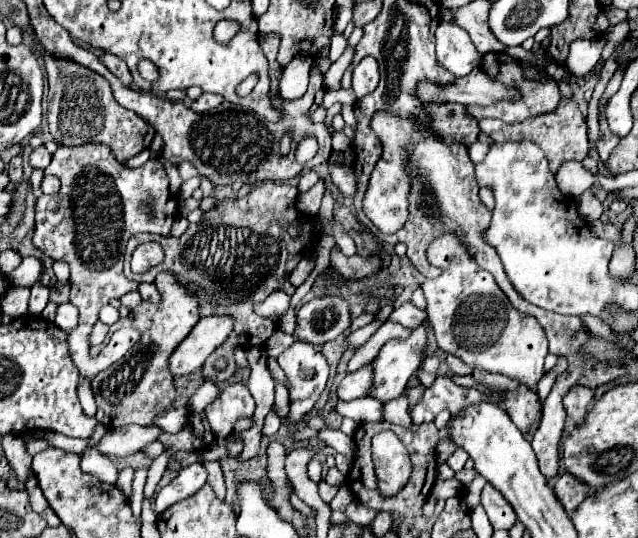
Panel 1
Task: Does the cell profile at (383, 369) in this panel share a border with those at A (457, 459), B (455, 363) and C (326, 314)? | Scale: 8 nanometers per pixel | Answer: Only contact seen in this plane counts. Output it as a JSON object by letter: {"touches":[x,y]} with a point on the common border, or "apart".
{"A":"apart","B":"apart","C":"apart"}

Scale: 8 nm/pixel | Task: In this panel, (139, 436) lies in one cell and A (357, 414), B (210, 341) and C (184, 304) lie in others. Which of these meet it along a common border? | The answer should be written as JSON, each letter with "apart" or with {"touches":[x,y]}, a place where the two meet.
{"A":"apart","B":"apart","C":{"touches":[130,424]}}

